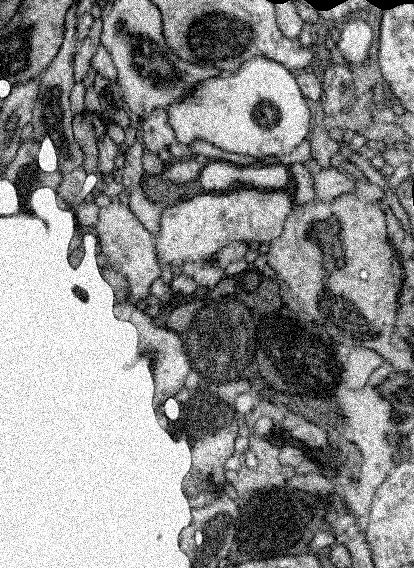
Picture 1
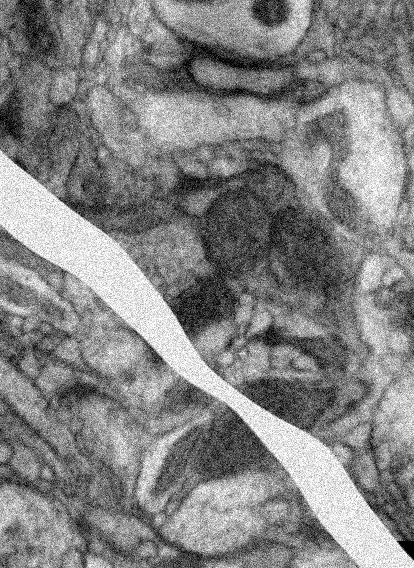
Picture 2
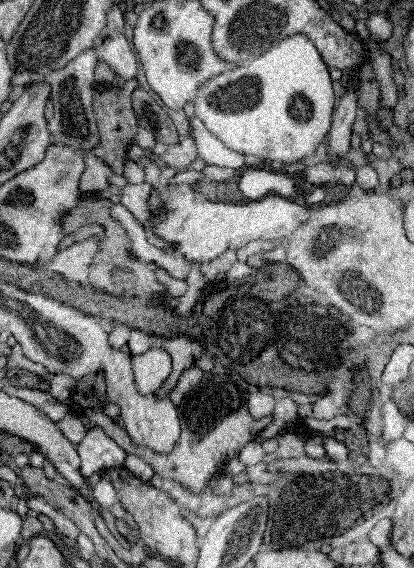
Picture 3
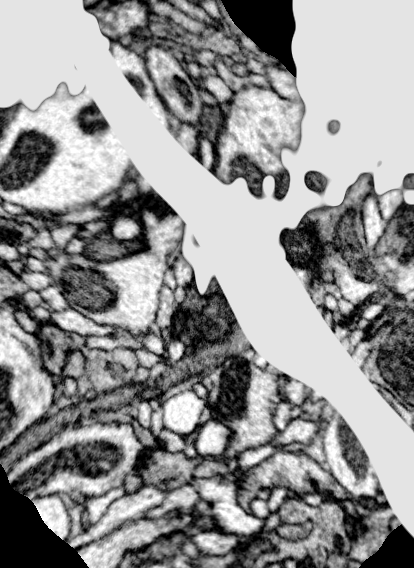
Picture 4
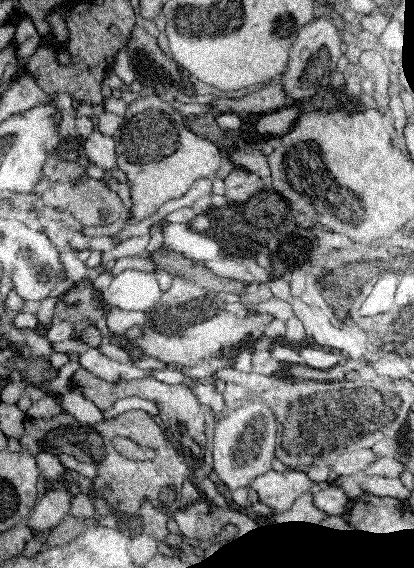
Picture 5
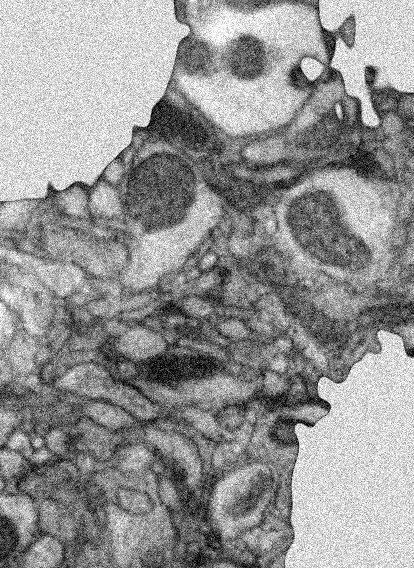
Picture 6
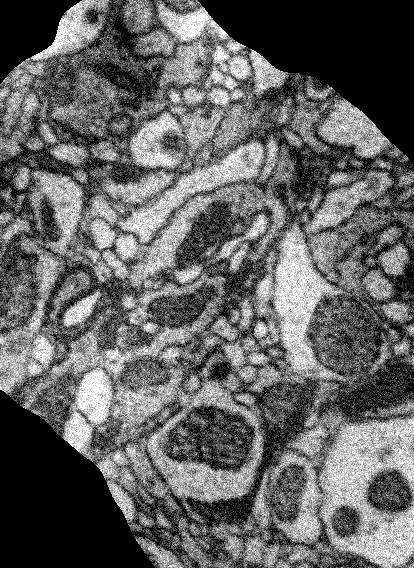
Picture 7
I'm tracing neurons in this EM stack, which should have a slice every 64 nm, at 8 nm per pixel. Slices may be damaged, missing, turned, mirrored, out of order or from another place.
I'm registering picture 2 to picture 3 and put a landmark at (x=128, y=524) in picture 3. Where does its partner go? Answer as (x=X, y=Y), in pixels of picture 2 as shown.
(x=86, y=436)

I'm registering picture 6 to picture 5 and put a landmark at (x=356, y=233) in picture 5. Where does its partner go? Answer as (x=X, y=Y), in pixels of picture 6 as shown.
(x=360, y=283)

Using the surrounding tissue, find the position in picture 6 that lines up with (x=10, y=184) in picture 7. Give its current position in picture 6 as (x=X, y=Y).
(x=255, y=546)

